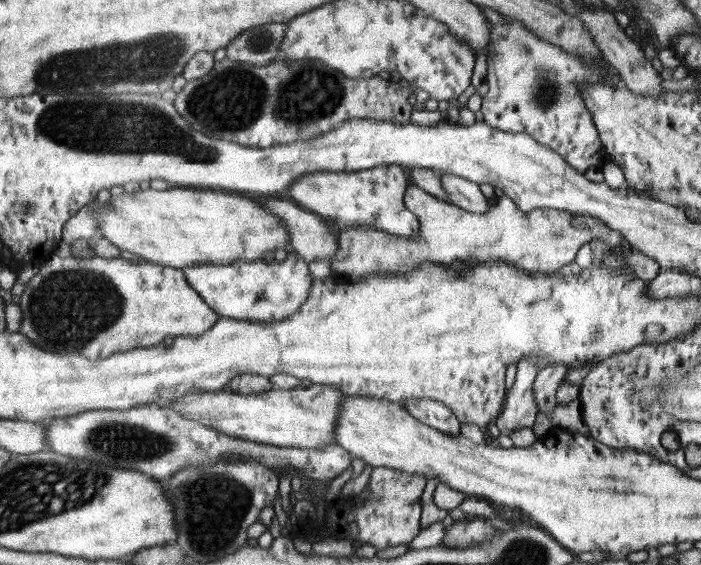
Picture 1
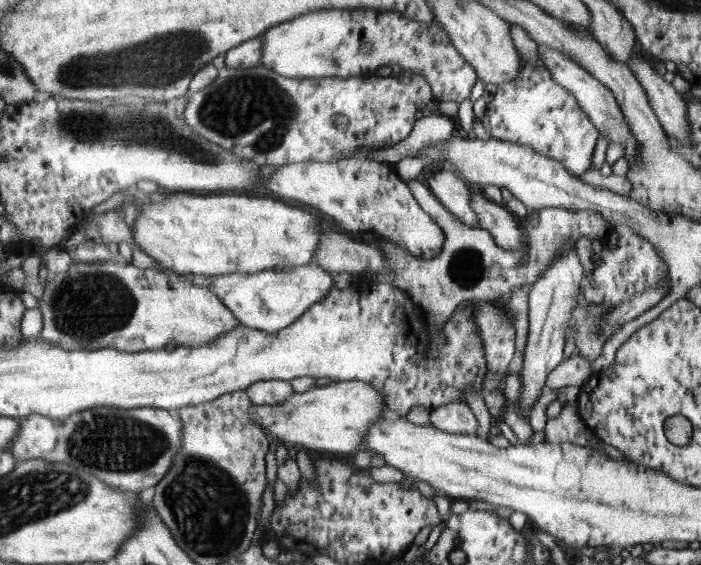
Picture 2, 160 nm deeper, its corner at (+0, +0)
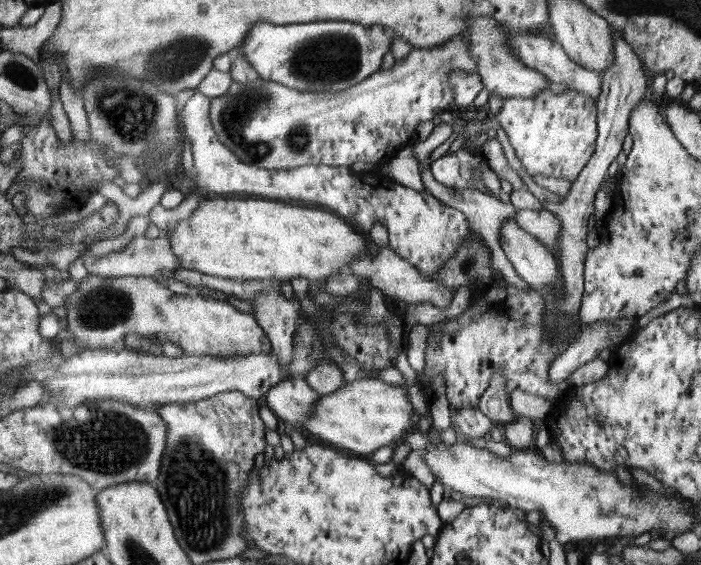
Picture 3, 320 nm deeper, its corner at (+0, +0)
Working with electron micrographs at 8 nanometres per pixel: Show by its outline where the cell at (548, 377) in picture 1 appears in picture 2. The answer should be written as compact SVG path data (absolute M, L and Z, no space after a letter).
M575 353L575 355L564 360L563 364L556 366L548 374L545 384L552 390L571 385L581 388L592 376L592 366L590 366L590 363L590 361Z

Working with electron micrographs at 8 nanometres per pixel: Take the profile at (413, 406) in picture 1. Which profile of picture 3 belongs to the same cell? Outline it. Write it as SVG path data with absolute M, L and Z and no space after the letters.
M476 409L455 410L450 419L450 426L454 427L459 438L463 435L468 438L482 438L488 432L498 431L498 426Z

